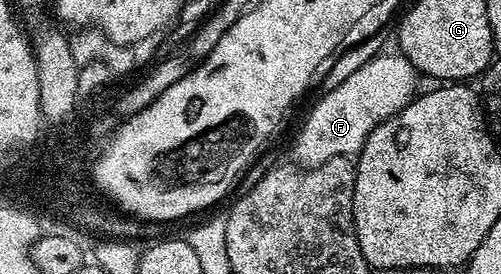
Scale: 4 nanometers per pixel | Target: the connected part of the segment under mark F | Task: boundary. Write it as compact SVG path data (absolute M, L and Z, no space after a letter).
M381 52L362 64L353 75L333 90L324 90L296 134L292 154L301 167L321 166L330 158L359 155L370 132L412 101L418 74L411 62L399 53Z

